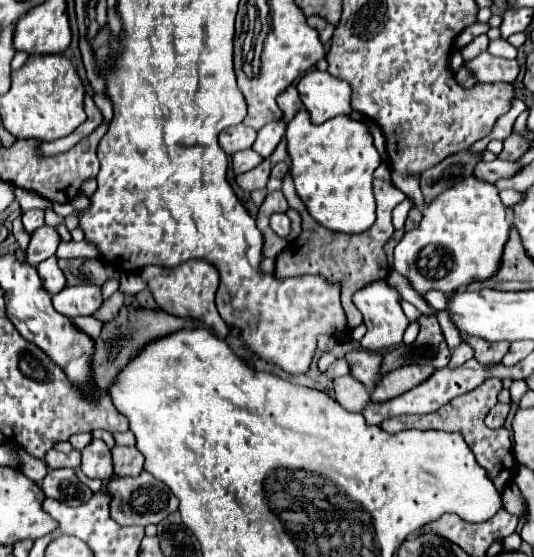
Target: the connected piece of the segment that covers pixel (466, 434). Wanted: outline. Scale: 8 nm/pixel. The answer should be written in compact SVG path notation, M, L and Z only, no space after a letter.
M487 379L483 385L475 387L473 391L469 391L469 393L465 393L461 397L455 397L453 401L449 401L441 409L437 409L435 413L391 417L391 419L383 421L381 427L387 433L397 433L397 431L403 431L403 429L441 429L441 431L457 431L457 433L461 433L463 439L465 439L465 443L473 451L477 463L487 469L487 473L495 481L497 489L503 491L505 485L511 483L511 479L517 475L517 463L513 461L509 431L507 429L489 429L483 423L485 415L489 413L489 409L497 403L499 391L501 391L501 381L499 379Z

